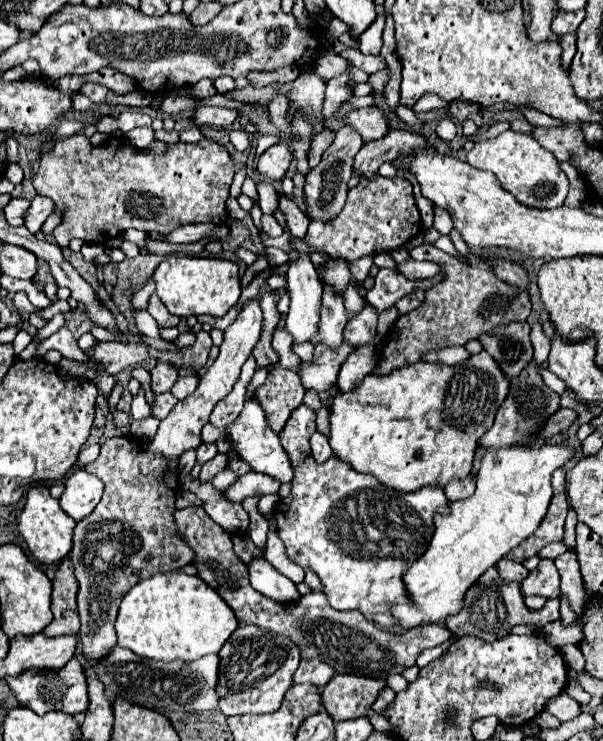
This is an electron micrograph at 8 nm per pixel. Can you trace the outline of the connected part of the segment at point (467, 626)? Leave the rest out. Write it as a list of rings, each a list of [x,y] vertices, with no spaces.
[[[491,566],[477,578],[477,582],[467,590],[465,594],[465,606],[461,608],[461,614],[453,614],[453,618],[445,620],[445,626],[453,632],[453,636],[477,636],[483,640],[495,640],[503,638],[511,632],[511,626],[515,624],[535,624],[537,628],[543,628],[549,622],[555,622],[559,618],[559,598],[547,600],[547,606],[541,610],[529,610],[523,604],[523,596],[519,592],[519,584],[505,582],[497,574],[497,566]]]

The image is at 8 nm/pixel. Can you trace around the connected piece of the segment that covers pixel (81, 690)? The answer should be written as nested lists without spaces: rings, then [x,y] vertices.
[[[73,658],[59,670],[25,670],[25,674],[19,674],[15,678],[5,678],[11,692],[19,700],[21,706],[33,710],[35,714],[43,716],[51,710],[61,710],[71,716],[87,710],[87,682],[83,674],[83,666]]]

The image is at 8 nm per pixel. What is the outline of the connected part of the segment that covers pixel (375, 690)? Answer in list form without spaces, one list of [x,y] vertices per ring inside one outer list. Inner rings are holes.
[[[335,674],[321,692],[323,706],[335,722],[367,716],[383,686],[385,680]]]

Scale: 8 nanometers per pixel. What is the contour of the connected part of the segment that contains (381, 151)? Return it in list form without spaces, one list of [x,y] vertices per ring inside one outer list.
[[[389,130],[385,138],[373,140],[357,152],[353,160],[353,172],[359,174],[361,178],[375,178],[383,162],[389,162],[391,158],[397,158],[401,154],[407,154],[413,148],[425,148],[427,144],[429,142],[423,136],[401,134],[401,130]]]

